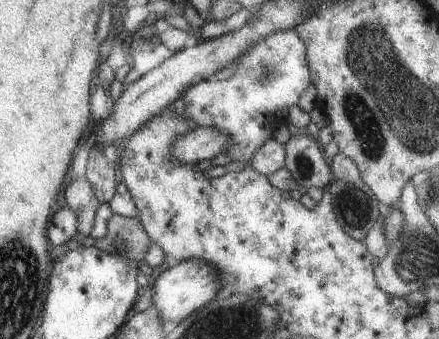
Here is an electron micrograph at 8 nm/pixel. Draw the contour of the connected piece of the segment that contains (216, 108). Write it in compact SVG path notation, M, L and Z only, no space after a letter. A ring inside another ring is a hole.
M295 28L289 30L279 30L270 33L255 46L246 51L240 59L232 66L234 74L226 80L212 82L211 80L201 80L185 91L186 117L191 118L196 123L196 127L219 128L223 130L231 139L227 152L232 161L240 160L245 164L245 168L252 169L250 159L255 152L269 139L273 138L273 127L267 125L269 117L275 117L283 110L289 109L298 103L301 94L309 87L310 69L306 58L305 42L299 37Z

